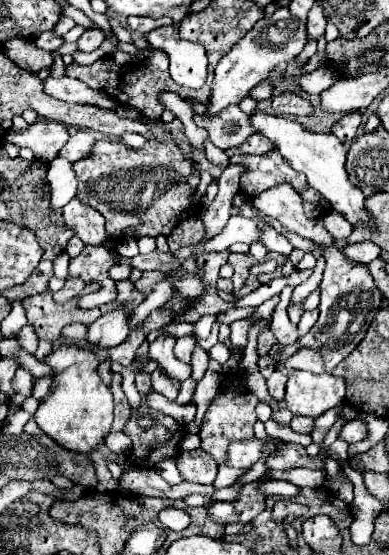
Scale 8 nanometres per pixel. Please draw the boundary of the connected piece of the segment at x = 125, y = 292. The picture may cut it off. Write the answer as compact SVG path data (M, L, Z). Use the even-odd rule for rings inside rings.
M122 280L122 282L116 282L116 290L118 290L118 296L116 300L112 302L112 308L116 306L126 306L130 312L144 300L144 294L142 292L136 292L134 284L130 284L128 280Z

